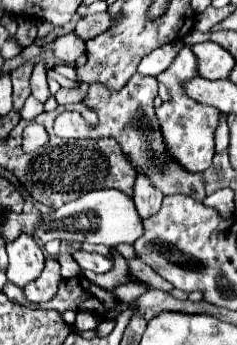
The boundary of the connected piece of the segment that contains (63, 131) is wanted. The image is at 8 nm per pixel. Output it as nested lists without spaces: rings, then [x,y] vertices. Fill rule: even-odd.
[[[135,73],[121,91],[107,91],[103,85],[91,85],[83,103],[93,107],[99,115],[99,123],[89,125],[79,113],[63,111],[55,119],[55,135],[57,137],[115,137],[123,147],[125,155],[131,159],[133,167],[151,169],[151,159],[155,161],[155,153],[163,149],[163,141],[159,141],[159,123],[155,121],[155,105],[153,99],[157,95],[157,79],[151,75]]]

